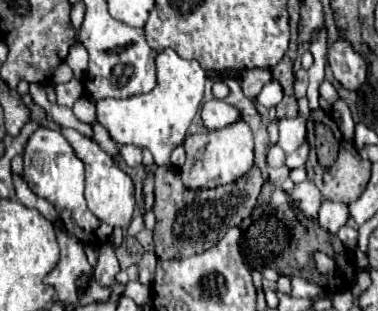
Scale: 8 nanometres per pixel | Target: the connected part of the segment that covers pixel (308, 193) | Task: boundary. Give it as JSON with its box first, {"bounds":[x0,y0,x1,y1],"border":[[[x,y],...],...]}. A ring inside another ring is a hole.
{"bounds":[290,180,324,220],"border":[[[306,180],[306,182],[302,182],[302,184],[296,184],[290,196],[292,196],[294,204],[296,204],[308,218],[312,218],[312,220],[318,218],[318,210],[320,210],[320,206],[322,206],[324,198],[322,198],[322,194],[320,194],[320,190],[316,188],[314,182]]]}

